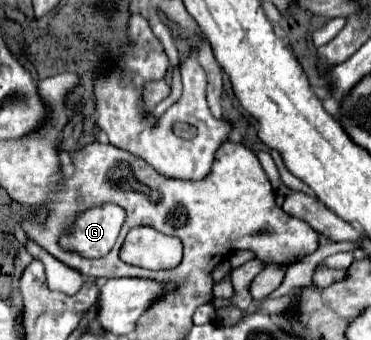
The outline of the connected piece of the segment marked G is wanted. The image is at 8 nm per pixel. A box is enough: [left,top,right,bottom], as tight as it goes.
[60,203,126,259]

